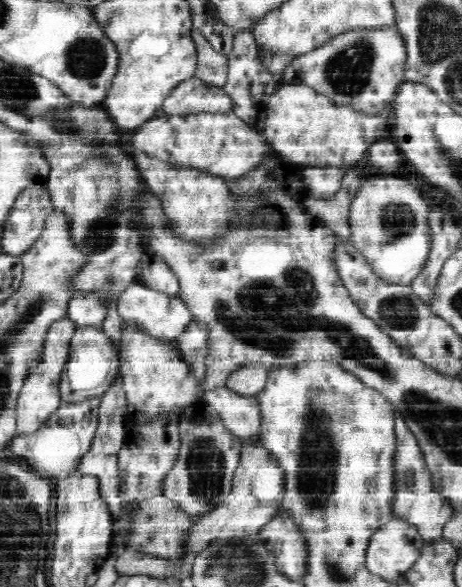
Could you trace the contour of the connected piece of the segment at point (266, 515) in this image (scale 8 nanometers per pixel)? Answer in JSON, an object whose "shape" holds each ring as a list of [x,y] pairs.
{"shape":[[[242,445],[239,466],[234,474],[231,493],[207,514],[192,520],[181,546],[190,555],[203,553],[211,544],[246,541],[282,510],[284,474],[269,451],[259,445]]]}

